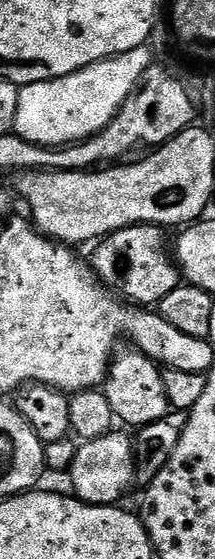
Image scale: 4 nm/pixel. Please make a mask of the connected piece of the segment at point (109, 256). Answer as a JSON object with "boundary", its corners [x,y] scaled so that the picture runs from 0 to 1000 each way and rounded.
{"boundary":[[[637,403],[563,408],[544,415],[498,420],[437,442],[442,456],[414,462],[414,474],[442,485],[460,503],[549,531],[651,551],[735,549],[740,540],[767,537],[767,530],[786,530],[786,522],[805,522],[805,515],[842,510],[833,478],[781,435],[777,440],[758,435],[758,419],[767,419],[767,411],[753,404]]]}

